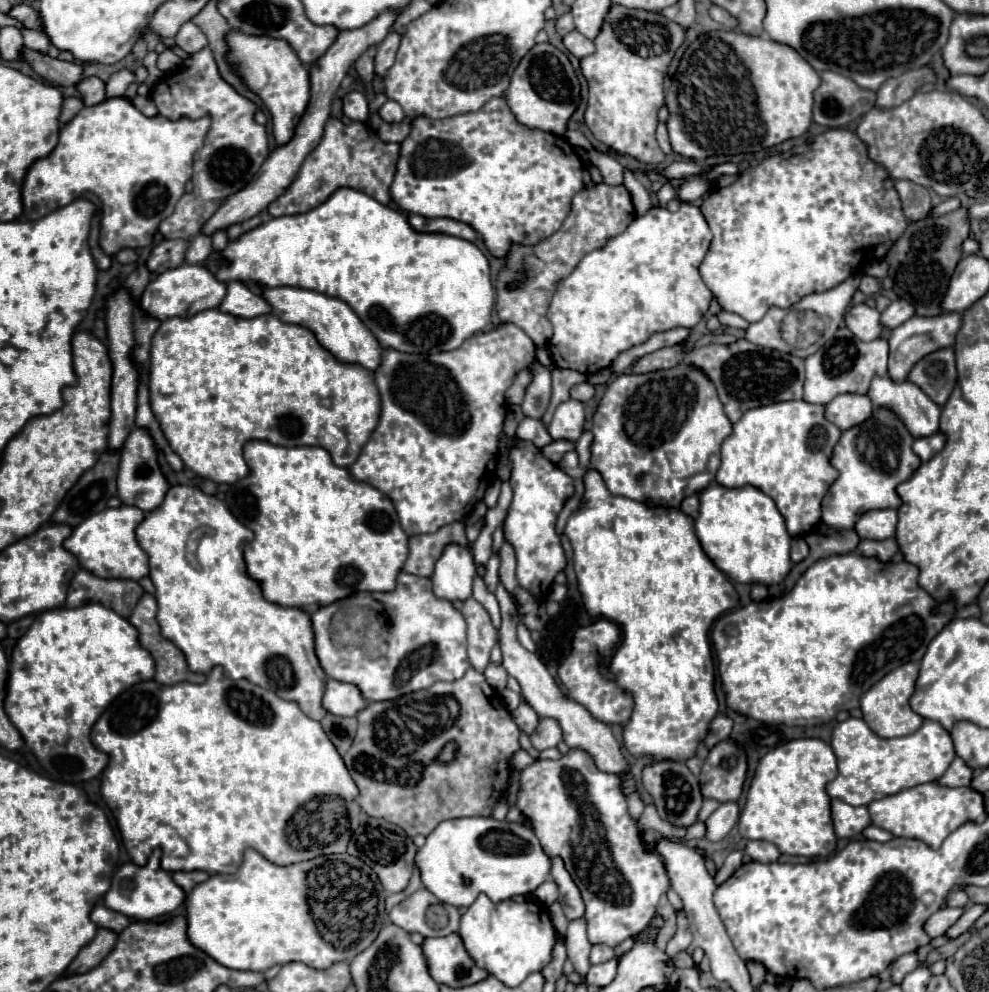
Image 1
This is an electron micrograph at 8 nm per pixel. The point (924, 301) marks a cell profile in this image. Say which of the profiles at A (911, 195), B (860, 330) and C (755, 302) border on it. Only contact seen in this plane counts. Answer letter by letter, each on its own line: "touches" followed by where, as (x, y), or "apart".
A: touches (919, 219)
B: apart
C: touches (896, 239)

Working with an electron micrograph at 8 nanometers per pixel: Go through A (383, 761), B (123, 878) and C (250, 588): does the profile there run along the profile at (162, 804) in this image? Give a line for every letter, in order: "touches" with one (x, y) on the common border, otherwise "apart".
A: touches (355, 785)
B: touches (148, 859)
C: touches (266, 688)

